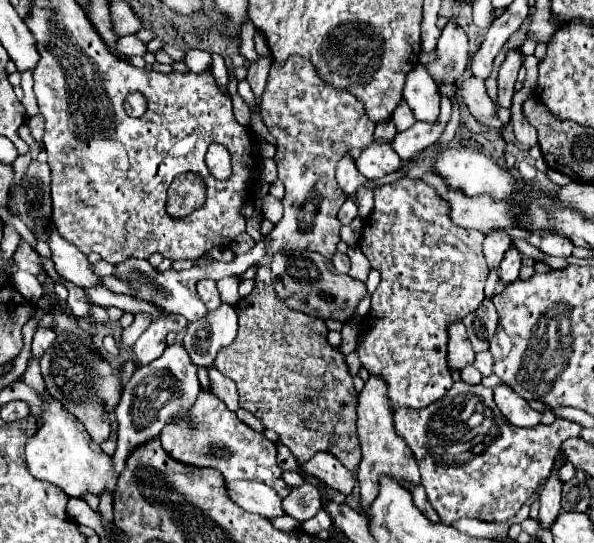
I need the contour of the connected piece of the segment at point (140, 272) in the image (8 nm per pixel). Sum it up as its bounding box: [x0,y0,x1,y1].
[115,242,265,322]

